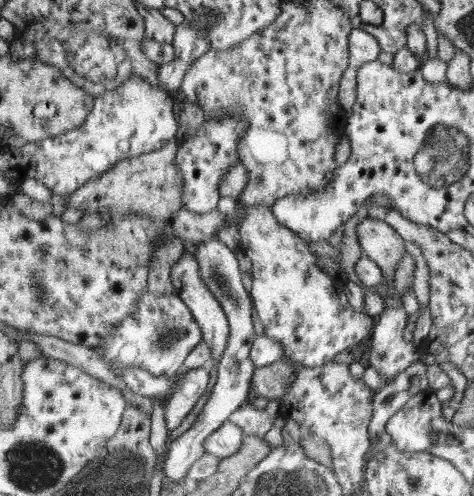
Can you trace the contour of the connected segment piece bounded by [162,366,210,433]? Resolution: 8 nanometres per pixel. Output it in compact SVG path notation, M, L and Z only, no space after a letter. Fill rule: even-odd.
M202 366L187 370L176 384L171 396L163 401L166 429L174 431L186 419L189 412L208 388L209 367Z

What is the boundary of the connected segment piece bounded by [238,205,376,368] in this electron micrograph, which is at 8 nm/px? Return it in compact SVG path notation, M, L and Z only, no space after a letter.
M246 205L246 215L238 227L240 248L252 262L249 283L258 320L264 326L264 334L284 346L285 360L298 366L319 367L332 362L340 351L370 339L376 319L357 312L348 303L348 297L344 293L345 284L322 271L316 264L316 254L311 252L308 244L294 231L280 225L270 207Z

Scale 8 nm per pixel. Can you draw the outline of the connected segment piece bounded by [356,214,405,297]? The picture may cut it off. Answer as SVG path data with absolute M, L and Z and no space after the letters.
M365 214L356 230L364 256L380 266L386 290L395 297L394 276L398 263L405 255L405 240L392 228L392 225Z

